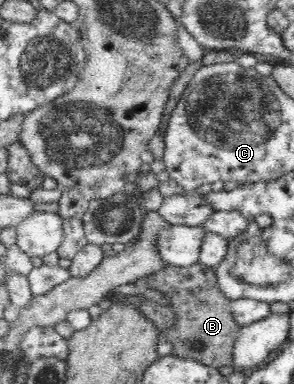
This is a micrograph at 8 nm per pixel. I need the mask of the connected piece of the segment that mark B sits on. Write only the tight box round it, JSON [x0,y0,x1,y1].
[147,262,242,368]

